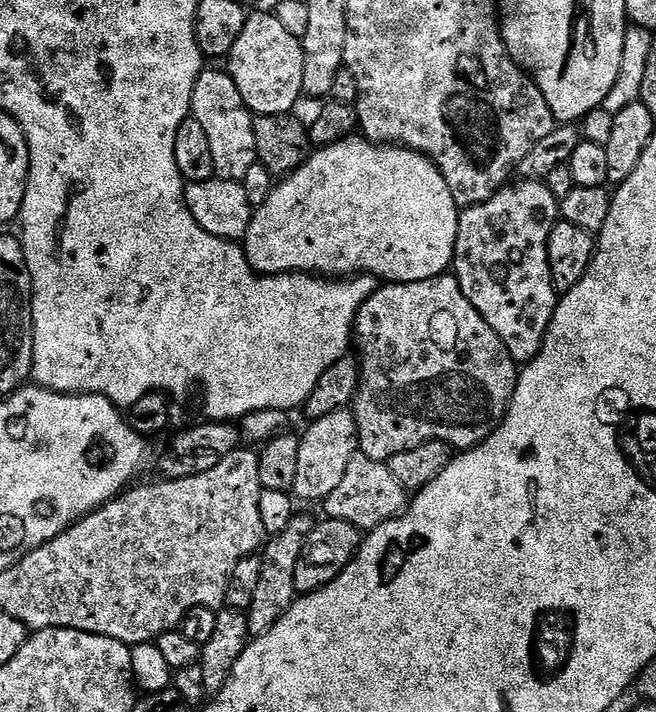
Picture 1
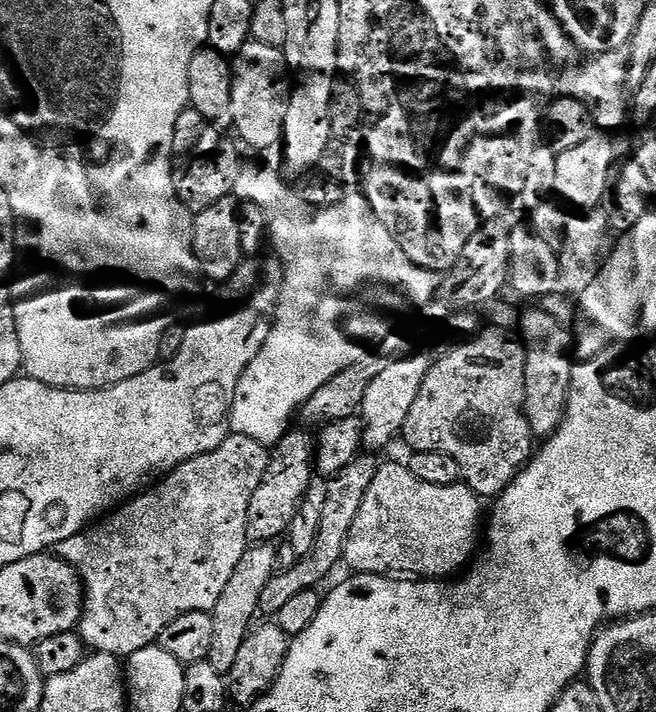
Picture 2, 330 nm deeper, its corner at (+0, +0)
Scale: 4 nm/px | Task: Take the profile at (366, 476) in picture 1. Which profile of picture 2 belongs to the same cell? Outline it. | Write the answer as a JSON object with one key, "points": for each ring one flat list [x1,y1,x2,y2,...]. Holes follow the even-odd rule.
{"points":[[381,463,378,474,374,474,374,482,370,482,370,490,366,490,366,498,362,498,358,518,354,518,354,526,350,526,350,534,344,547,343,563,349,564,353,573,365,576,455,577,473,559,477,551,476,531,479,528,481,531,482,528,480,504,482,504,481,497,471,492,463,482,450,486,430,486,430,482,421,482,419,478,414,478,407,463]]}

